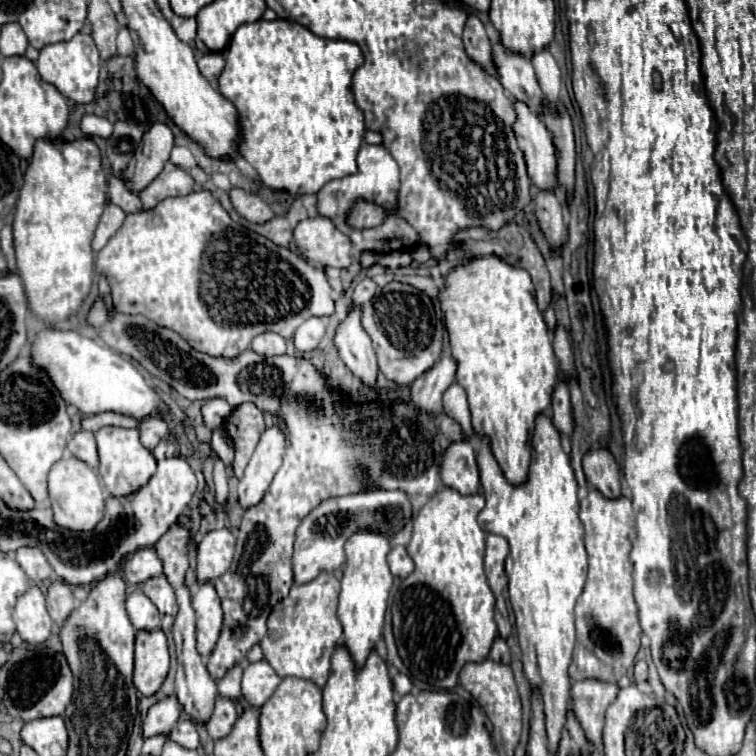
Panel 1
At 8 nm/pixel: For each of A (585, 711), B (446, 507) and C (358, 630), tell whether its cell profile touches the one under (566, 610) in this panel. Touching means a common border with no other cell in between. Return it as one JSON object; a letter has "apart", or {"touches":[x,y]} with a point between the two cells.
{"A":{"touches":[570,695]},"B":{"touches":[479,513]},"C":"apart"}

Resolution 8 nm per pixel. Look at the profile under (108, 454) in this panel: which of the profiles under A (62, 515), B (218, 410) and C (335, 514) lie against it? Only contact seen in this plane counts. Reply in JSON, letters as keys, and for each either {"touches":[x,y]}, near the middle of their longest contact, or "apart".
{"A":{"touches":[102,483]},"B":"apart","C":"apart"}

